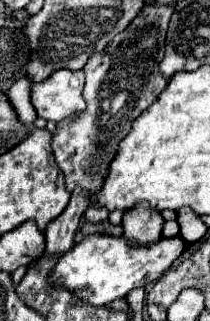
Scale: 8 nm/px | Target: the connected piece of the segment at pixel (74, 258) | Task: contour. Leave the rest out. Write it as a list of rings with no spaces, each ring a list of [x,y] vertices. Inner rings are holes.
[[[93,233],[77,243],[69,253],[61,255],[57,267],[51,273],[51,281],[63,285],[91,305],[109,305],[115,299],[127,297],[135,287],[147,287],[155,283],[185,251],[185,247],[187,243],[179,235],[171,239],[163,237],[153,245],[137,245],[123,235],[115,237]]]

